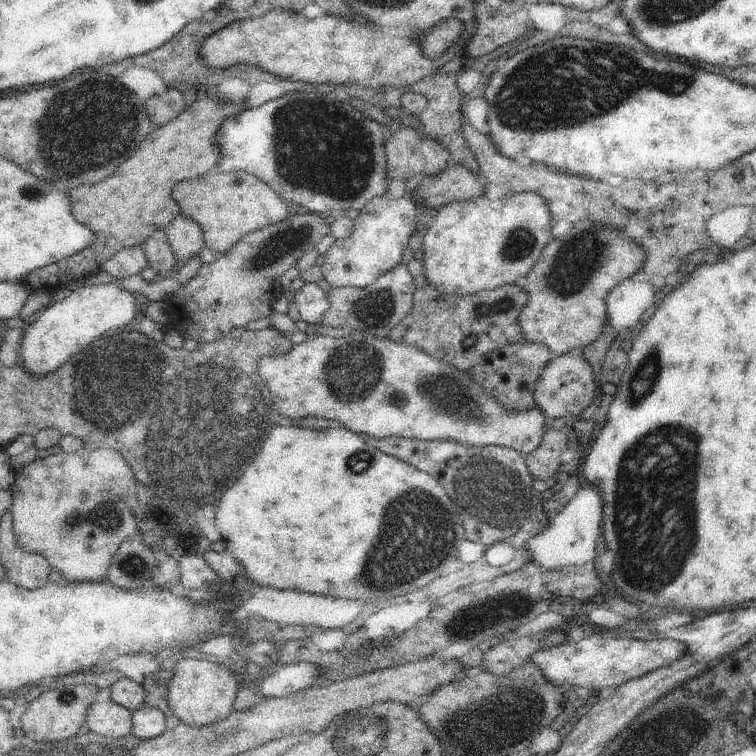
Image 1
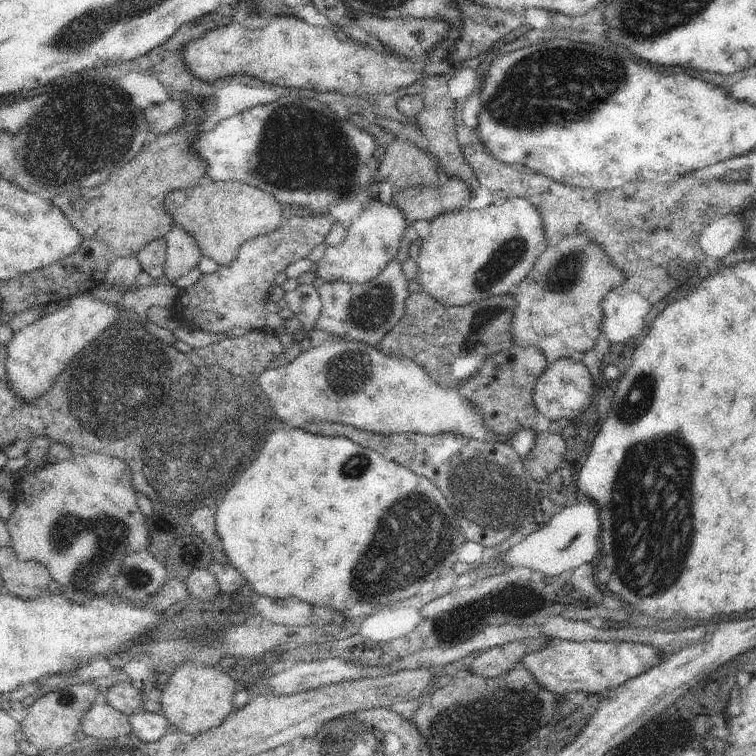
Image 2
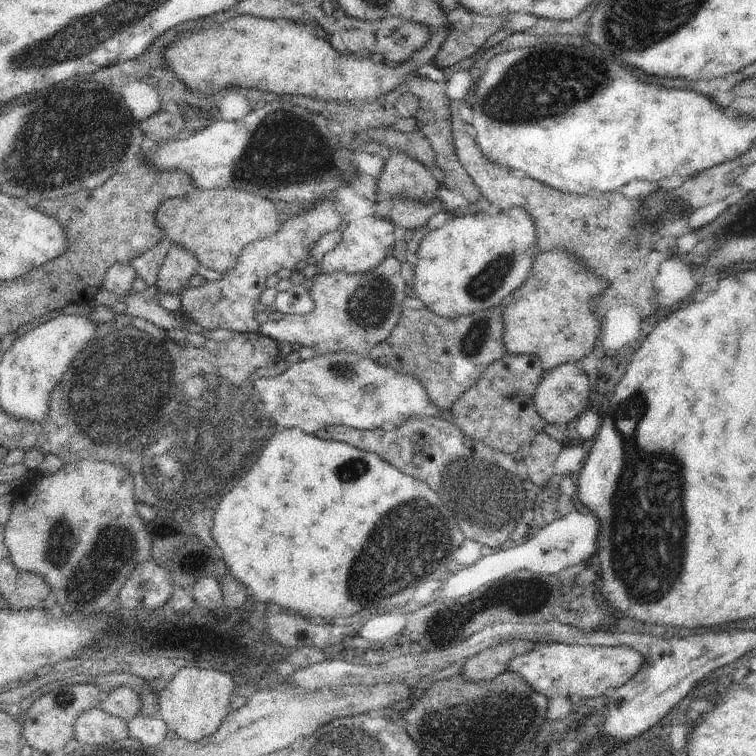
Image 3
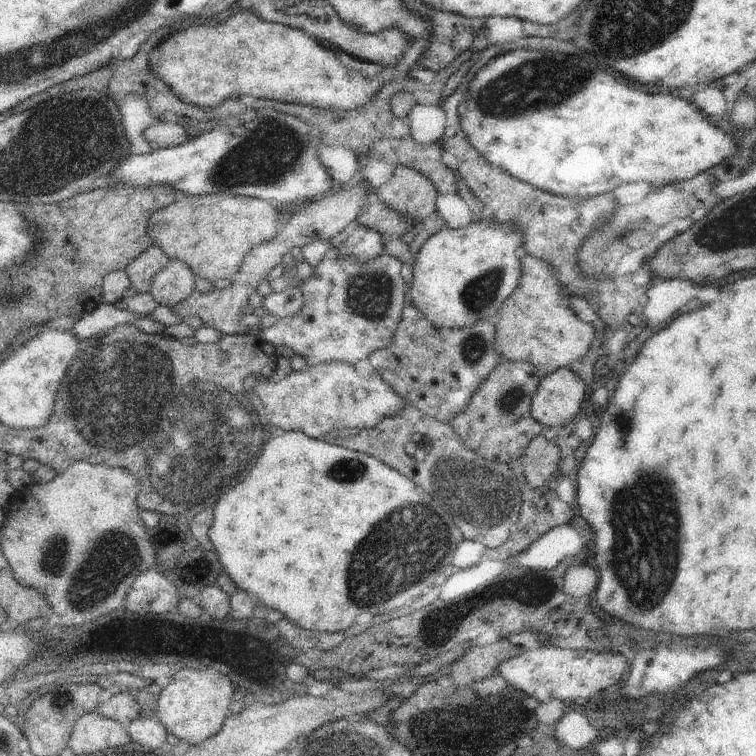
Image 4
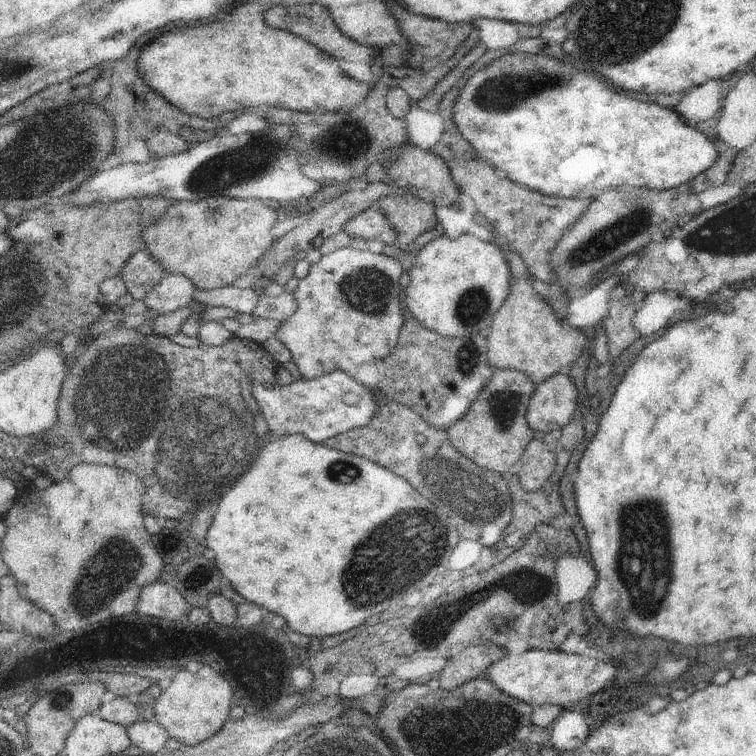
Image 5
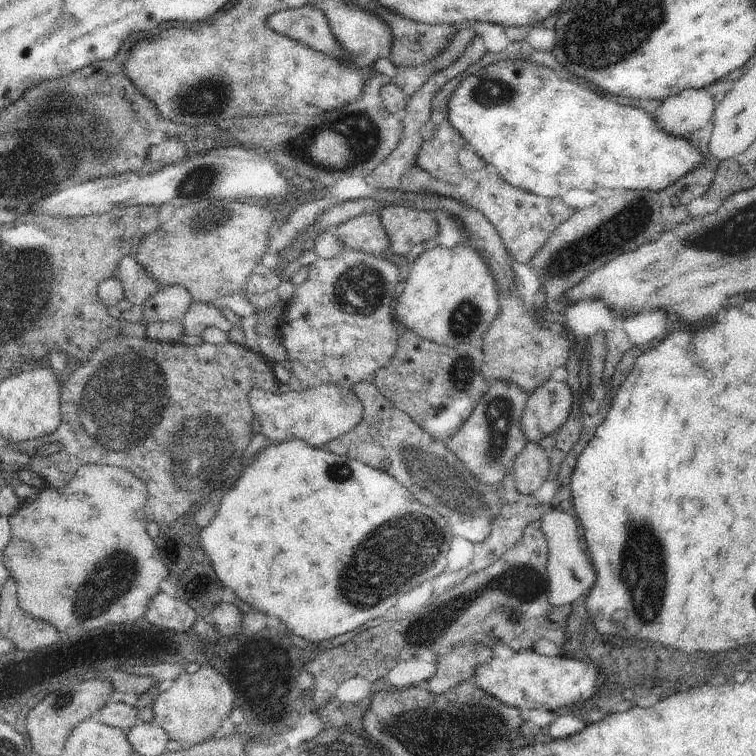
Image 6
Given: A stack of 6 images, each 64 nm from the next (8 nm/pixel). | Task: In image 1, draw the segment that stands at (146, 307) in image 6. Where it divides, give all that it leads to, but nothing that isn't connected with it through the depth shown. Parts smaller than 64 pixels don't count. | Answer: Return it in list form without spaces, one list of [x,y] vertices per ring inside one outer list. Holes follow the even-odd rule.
[[[179,212],[169,222],[165,232],[173,254],[177,256],[177,266],[173,268],[173,272],[179,272],[181,266],[189,260],[189,256],[197,254],[197,250],[203,246],[203,230],[193,218],[187,218]]]

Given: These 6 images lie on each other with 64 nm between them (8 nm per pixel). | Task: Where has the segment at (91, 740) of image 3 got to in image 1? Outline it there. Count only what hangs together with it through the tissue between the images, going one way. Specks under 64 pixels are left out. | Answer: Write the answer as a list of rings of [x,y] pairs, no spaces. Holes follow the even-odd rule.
[[[111,698],[95,702],[89,706],[87,716],[85,716],[85,728],[93,734],[101,734],[107,738],[123,738],[131,732],[133,728],[133,712],[127,710],[125,706],[113,702]]]

